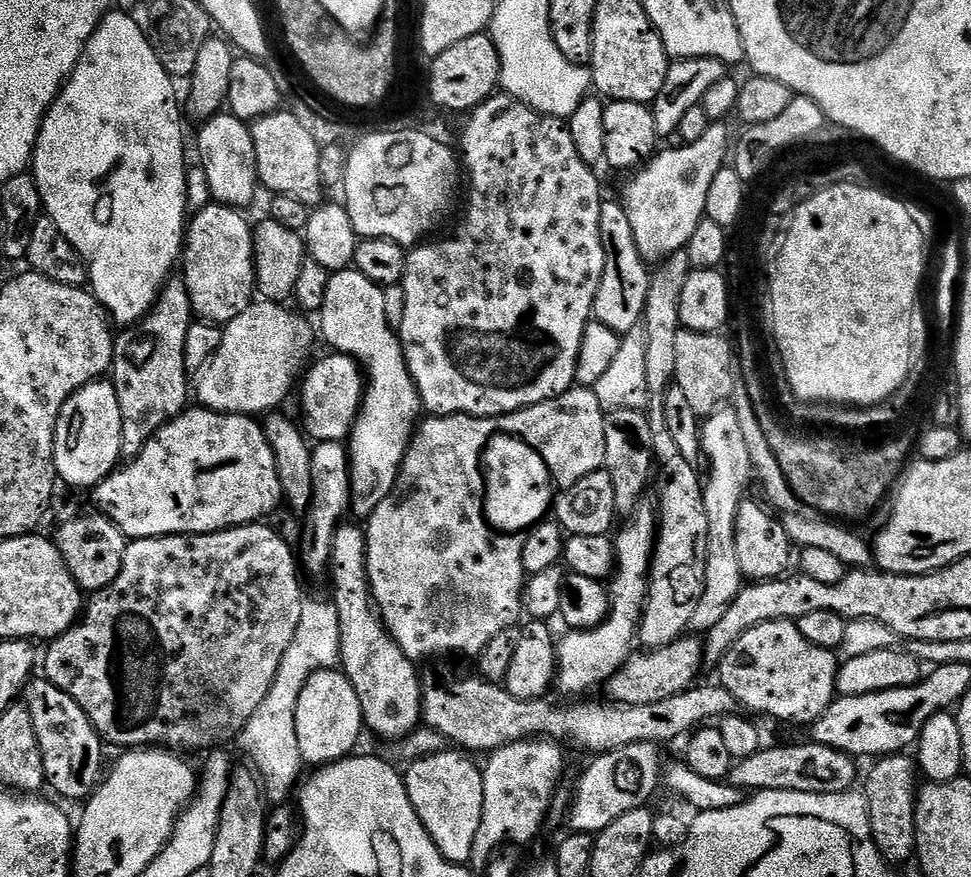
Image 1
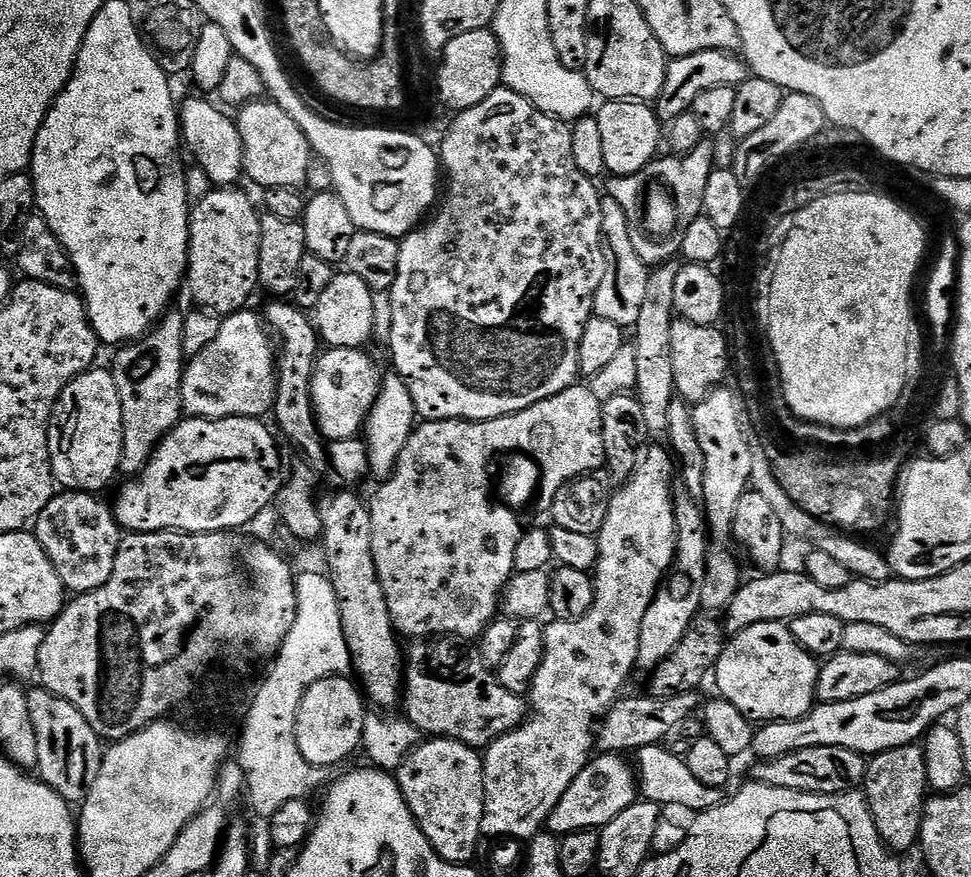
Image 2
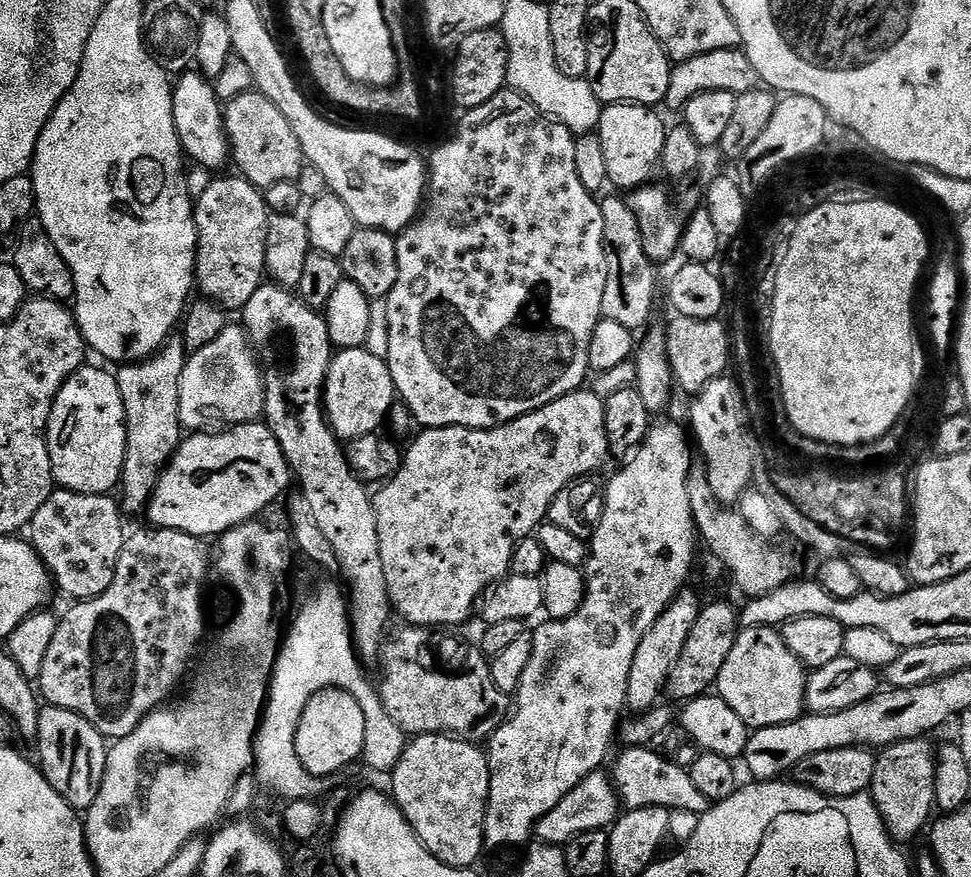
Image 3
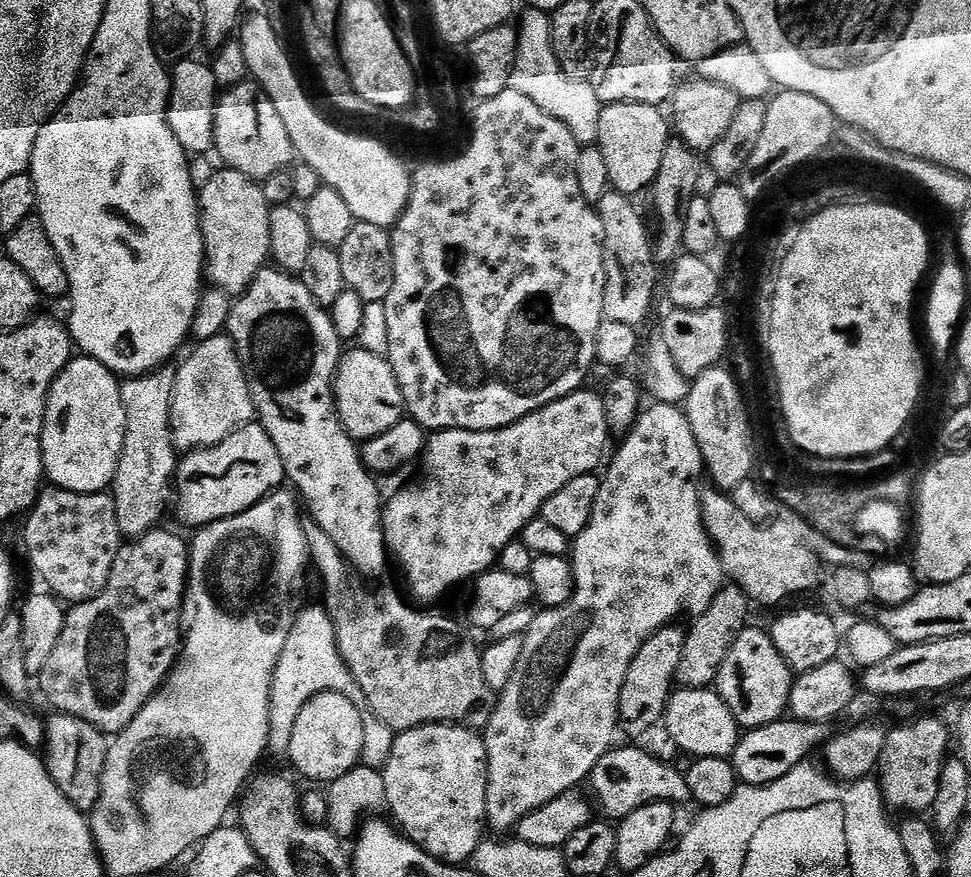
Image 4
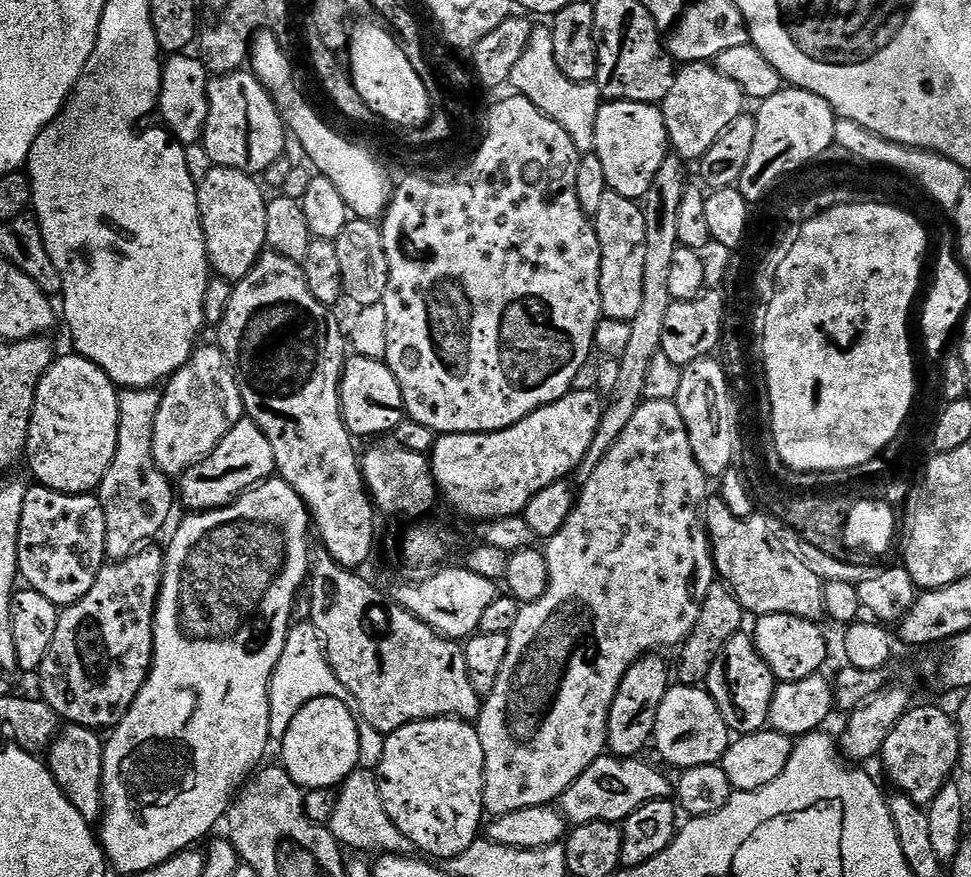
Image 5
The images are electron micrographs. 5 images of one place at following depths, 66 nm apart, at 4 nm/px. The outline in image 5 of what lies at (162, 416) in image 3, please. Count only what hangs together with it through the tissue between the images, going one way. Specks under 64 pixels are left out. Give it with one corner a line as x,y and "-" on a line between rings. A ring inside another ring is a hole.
153,386
151,388
123,389
118,398
118,446
116,447
116,453
114,454
114,462
110,462
110,470
106,470
106,474
102,478
102,482
98,489
98,495
102,502
102,506
104,507
104,513
106,514
106,526
108,527
106,540
106,548
108,550
107,559
112,562
130,558
135,552
140,551
140,549
145,547
149,542
155,541
152,539
154,539
155,536
167,526
168,519
172,516
172,488
174,492
174,484
165,472
160,471
160,468
156,464
156,459
154,458
154,428
156,419
158,418
158,406
160,405
161,395
161,389

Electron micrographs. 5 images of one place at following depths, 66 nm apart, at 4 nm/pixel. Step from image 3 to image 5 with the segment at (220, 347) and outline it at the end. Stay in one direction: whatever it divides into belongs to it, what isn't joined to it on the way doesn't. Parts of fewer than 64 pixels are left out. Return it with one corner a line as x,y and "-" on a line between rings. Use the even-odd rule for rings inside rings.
197,347
192,357
167,381
168,389
165,387
160,397
154,428
154,458
160,471
170,478
183,476
186,470
205,460
220,445
222,438
230,434
232,427
246,416
234,369
228,365
219,347
211,347

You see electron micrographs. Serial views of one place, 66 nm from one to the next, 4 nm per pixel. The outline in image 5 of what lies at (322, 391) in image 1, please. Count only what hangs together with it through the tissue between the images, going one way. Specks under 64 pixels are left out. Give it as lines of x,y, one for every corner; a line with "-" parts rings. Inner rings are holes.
358,355
345,359
344,372
340,375
340,413
353,437
380,438
383,432
395,433
396,427
406,419
404,399
394,374
383,360

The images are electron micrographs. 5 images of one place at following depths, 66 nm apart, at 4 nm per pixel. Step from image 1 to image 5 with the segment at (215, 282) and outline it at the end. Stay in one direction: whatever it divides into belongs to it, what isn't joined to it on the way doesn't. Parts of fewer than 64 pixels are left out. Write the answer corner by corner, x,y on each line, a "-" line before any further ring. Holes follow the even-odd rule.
213,166
198,185
198,206
211,271
219,279
235,282
246,278
266,251
266,210
269,197
255,175
237,168

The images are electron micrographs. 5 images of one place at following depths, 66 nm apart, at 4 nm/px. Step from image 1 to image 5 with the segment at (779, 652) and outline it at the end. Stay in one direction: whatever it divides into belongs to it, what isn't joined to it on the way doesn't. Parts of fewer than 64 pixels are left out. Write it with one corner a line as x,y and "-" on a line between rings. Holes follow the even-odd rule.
741,634
730,638
728,645
718,654
708,672
706,690
720,707
729,731
741,736
759,732
768,724
768,711
777,683
775,674
756,649
753,637

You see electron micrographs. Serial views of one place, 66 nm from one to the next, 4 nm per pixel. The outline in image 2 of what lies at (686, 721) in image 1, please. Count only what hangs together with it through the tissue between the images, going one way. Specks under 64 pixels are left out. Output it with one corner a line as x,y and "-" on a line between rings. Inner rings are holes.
436,638
427,648
427,643
416,642
412,649
407,649
404,665
404,686
402,689
403,715
422,734
432,738
457,740
477,750
487,749
499,736
515,731
527,721
530,715
530,704
524,696
510,694
506,686
502,686
497,673
484,665
479,651
461,646
452,638
-
687,692
678,698
670,698
669,700
659,700
650,694
643,694
644,696
632,696
629,700
625,698
617,699
616,703
612,705
607,716
599,721
598,731
596,733
596,748
604,754
635,754
640,749
646,746
654,746
655,744
663,745
664,739
691,714
692,708
699,709
702,700
699,700
699,695
696,692

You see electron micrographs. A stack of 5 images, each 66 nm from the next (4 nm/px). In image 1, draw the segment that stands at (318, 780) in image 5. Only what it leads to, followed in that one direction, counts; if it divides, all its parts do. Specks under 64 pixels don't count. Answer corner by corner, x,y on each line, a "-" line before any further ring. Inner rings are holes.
323,668
310,674
298,694
294,721
301,758
308,766
335,764
337,760
353,755
357,751
360,732
365,731
358,694
354,694
354,686
350,686
343,671
336,668

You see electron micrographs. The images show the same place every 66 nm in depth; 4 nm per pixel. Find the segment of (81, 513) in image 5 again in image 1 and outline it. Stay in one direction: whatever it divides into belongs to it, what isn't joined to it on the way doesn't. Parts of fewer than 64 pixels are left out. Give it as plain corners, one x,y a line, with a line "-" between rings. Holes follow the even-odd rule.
91,510
85,516
72,516
60,524
60,529
54,535
54,543
74,582
85,593
101,592
122,570
122,558
126,554
129,537
118,530
118,526
108,516
99,511

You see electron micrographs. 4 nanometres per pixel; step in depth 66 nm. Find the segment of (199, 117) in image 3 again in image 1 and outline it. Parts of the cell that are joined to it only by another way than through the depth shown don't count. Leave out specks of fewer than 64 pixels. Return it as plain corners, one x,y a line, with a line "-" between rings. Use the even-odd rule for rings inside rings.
217,114
203,121
200,128
199,167
204,168
212,191
212,200
228,204
232,208
247,209
247,204
256,196
258,177
256,155
251,127
231,114

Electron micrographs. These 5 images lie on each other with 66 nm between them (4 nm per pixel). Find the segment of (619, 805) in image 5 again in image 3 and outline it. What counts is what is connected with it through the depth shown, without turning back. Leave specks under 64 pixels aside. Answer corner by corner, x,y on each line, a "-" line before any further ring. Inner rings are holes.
628,746
625,752
616,760
616,765
610,768
612,785
616,788
616,794
620,798
621,805
625,809
640,807
664,807
677,812
696,812
703,814
708,811
710,801
706,794
698,791
694,786
694,778
687,767
675,764
664,756
659,756
648,746

